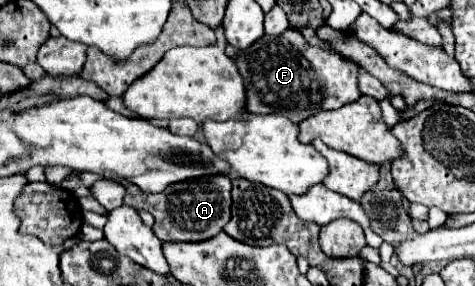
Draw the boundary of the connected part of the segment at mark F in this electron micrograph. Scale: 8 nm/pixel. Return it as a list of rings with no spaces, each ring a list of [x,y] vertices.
[[[294,29],[278,37],[264,35],[256,45],[248,47],[236,59],[248,93],[248,111],[256,115],[284,115],[292,123],[300,123],[320,111],[340,109],[362,97],[358,89],[360,65],[340,57],[340,53],[310,45]]]

